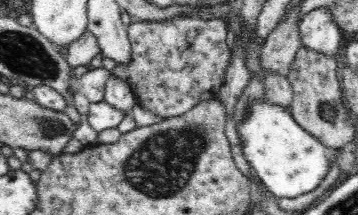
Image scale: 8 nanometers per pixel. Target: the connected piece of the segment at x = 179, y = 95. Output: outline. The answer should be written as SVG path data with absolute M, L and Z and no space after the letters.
M182 17L168 22L134 21L127 26L131 59L117 63L110 75L133 88L137 105L159 118L183 115L199 103L216 99L225 83L231 37L225 20Z

